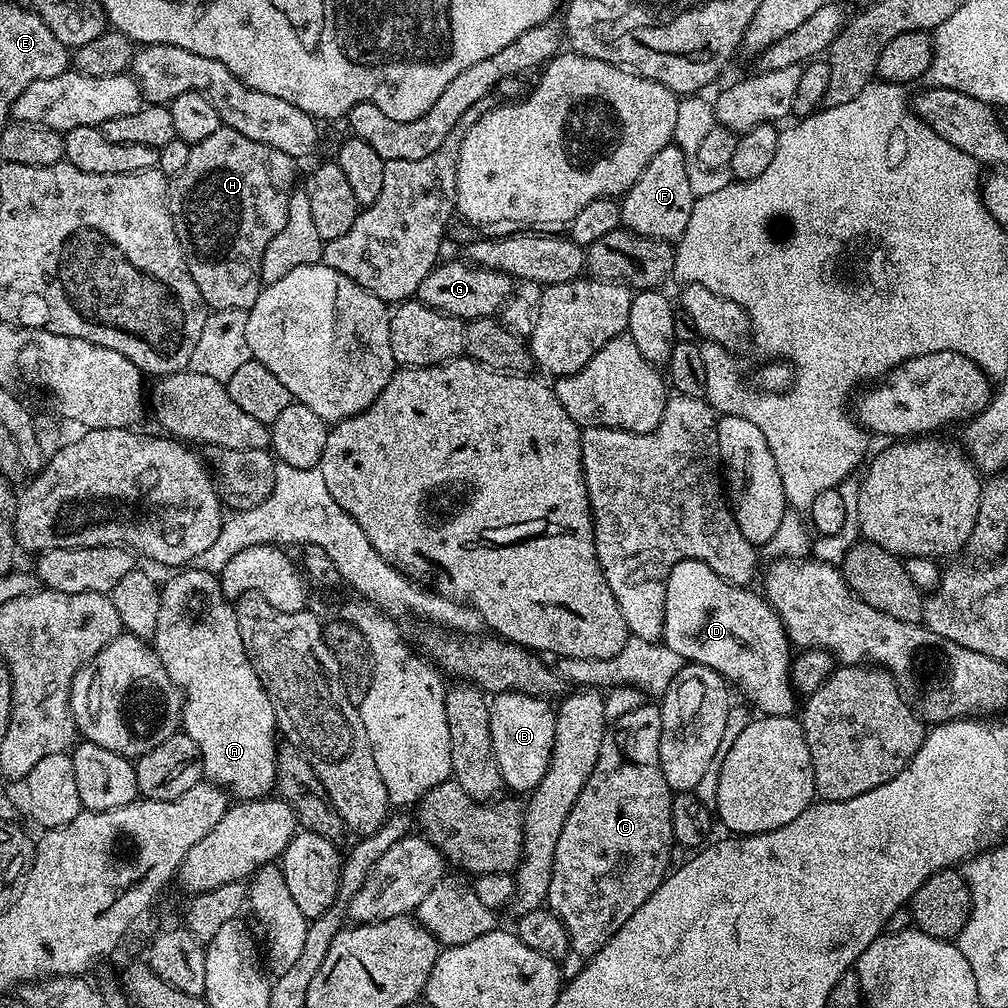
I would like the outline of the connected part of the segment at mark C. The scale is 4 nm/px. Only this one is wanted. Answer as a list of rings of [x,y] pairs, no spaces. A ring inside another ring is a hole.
[[[646,702],[638,710],[630,710],[630,714],[624,714],[622,718],[609,723],[602,738],[602,750],[598,750],[598,762],[594,766],[594,774],[590,774],[586,786],[582,786],[582,794],[578,794],[578,802],[574,802],[574,810],[570,810],[570,818],[566,818],[566,826],[562,826],[558,847],[554,850],[554,870],[550,874],[546,904],[551,912],[564,923],[568,931],[568,952],[562,961],[563,975],[568,978],[577,976],[588,960],[594,958],[594,954],[598,954],[598,950],[602,950],[602,946],[606,946],[610,938],[616,937],[618,930],[622,930],[622,926],[634,914],[634,910],[638,910],[638,906],[642,906],[642,902],[646,902],[646,898],[650,898],[650,894],[658,890],[658,886],[670,871],[668,863],[672,860],[672,848],[674,849],[670,810],[674,793],[658,767],[658,741],[664,735],[664,713],[657,705],[655,708],[652,704],[655,703]]]

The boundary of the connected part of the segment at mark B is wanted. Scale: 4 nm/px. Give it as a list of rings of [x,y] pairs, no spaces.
[[[497,692],[488,706],[494,758],[498,762],[498,770],[502,770],[505,785],[516,792],[531,793],[538,782],[542,782],[550,766],[556,714],[553,705],[546,701],[544,696],[531,696],[525,692]]]

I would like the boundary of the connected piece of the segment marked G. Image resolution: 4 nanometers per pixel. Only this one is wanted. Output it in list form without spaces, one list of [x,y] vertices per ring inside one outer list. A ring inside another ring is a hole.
[[[460,258],[446,260],[437,263],[432,272],[426,274],[426,278],[422,278],[422,286],[418,286],[415,299],[434,310],[457,316],[465,322],[483,316],[495,317],[503,309],[513,290],[512,277],[494,270],[486,270],[478,264],[470,264]]]

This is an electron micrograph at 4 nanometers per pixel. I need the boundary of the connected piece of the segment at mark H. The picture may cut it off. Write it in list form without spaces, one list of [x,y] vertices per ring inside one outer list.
[[[221,126],[214,130],[214,134],[210,134],[210,138],[202,138],[202,142],[192,145],[186,166],[182,166],[179,174],[171,177],[168,205],[174,230],[184,251],[190,278],[194,278],[194,286],[198,286],[209,309],[247,310],[254,306],[262,287],[262,254],[266,254],[270,238],[274,238],[274,234],[286,226],[290,198],[298,188],[296,164],[297,157],[282,154],[282,150],[274,150],[274,146],[254,142],[254,138],[238,134],[238,130]]]

